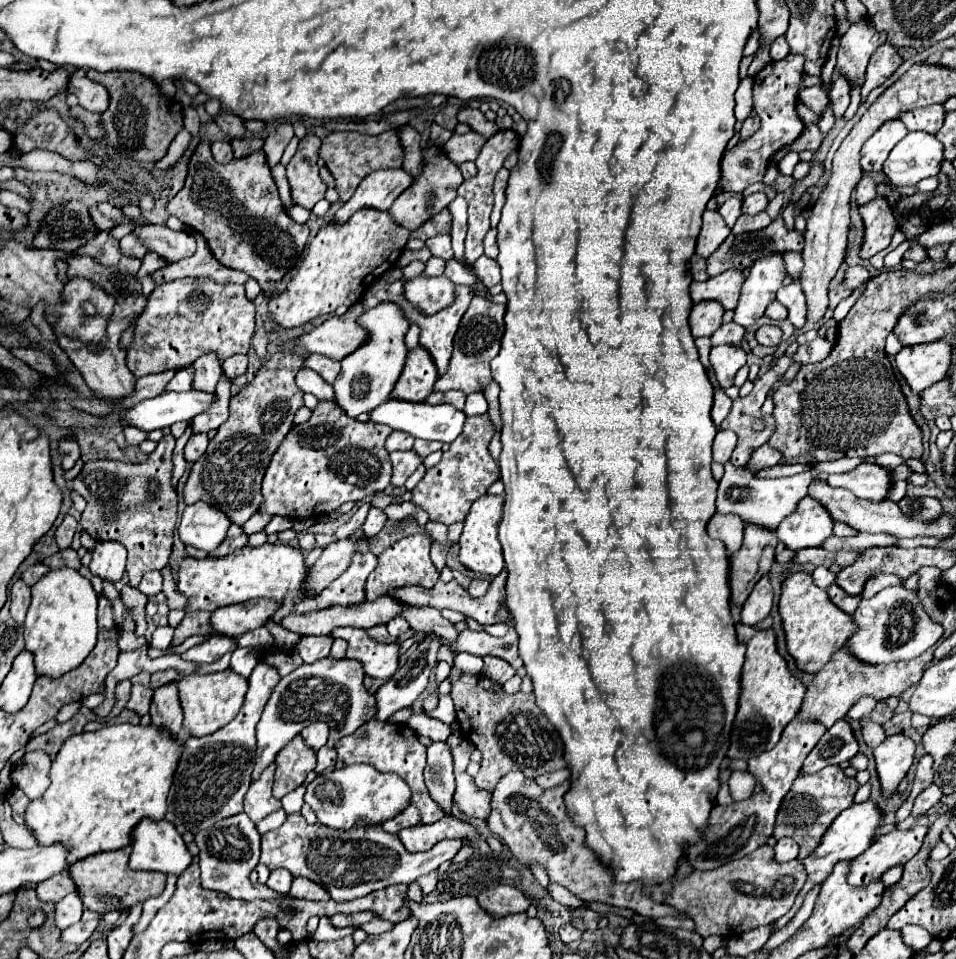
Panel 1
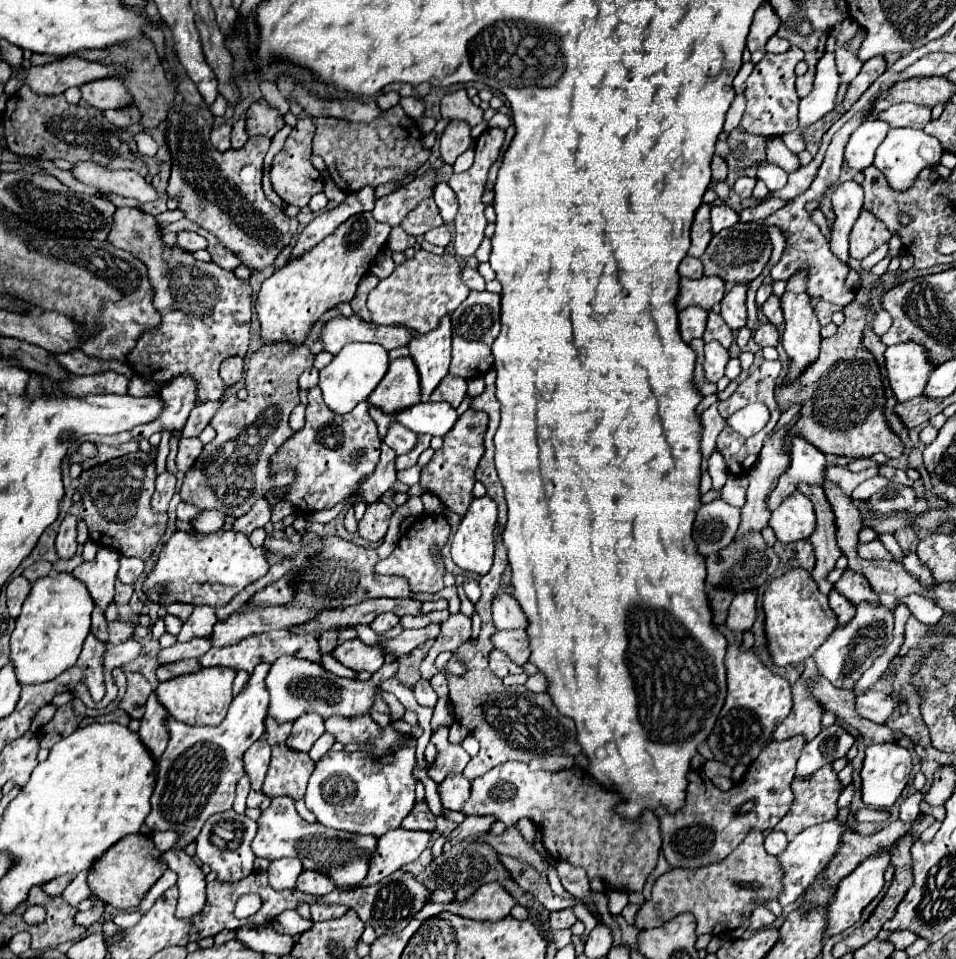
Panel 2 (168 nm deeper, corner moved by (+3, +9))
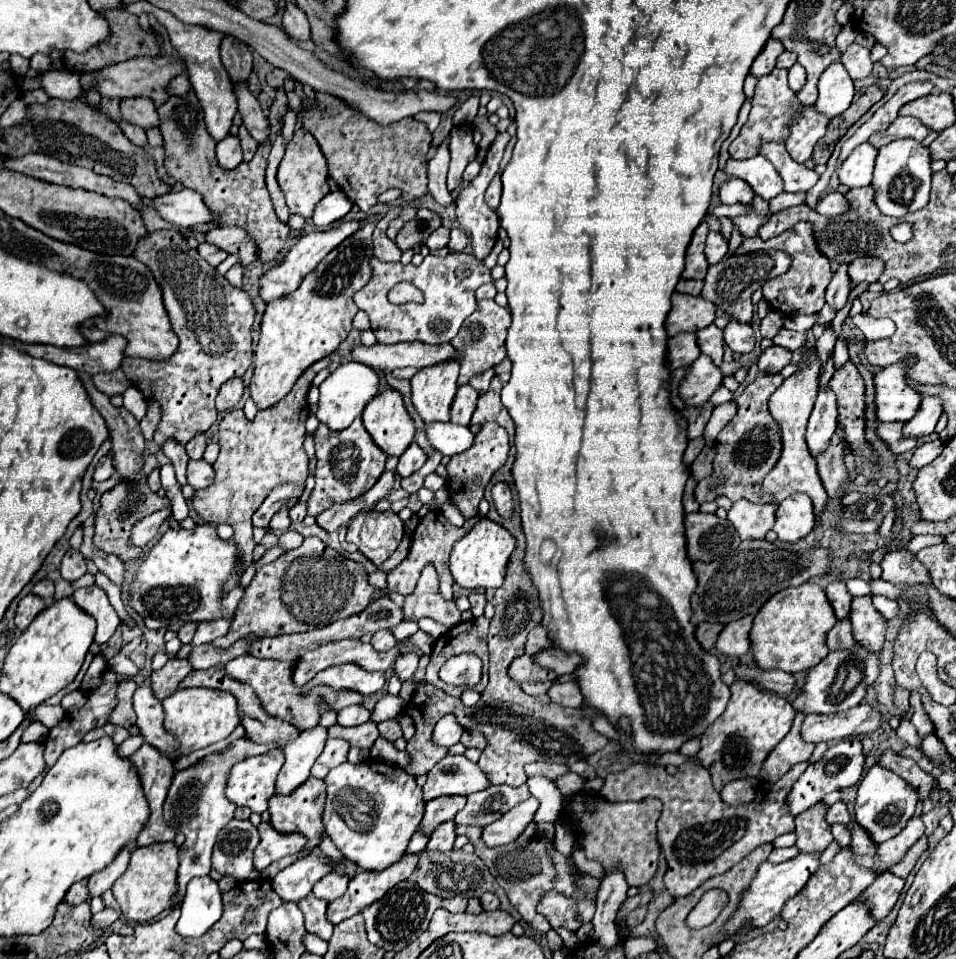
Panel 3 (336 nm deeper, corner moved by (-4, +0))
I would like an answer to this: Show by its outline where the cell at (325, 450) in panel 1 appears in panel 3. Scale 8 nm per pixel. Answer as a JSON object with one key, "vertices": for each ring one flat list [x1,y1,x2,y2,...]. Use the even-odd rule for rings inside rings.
{"vertices":[[356,418,350,428,342,432,334,432,326,428,326,424,320,422,316,434,316,454,318,454,318,466,316,466,316,486,310,494,364,494,376,480,380,478,380,472,384,472,386,454,380,452,380,448,374,444,372,436,364,428,362,420]]}

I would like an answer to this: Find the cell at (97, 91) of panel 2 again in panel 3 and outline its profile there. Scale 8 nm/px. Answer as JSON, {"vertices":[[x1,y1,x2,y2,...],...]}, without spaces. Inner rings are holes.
{"vertices":[[122,98,120,100,120,116,128,124,136,124,140,128,158,126,158,114,154,120,154,104,148,98]]}

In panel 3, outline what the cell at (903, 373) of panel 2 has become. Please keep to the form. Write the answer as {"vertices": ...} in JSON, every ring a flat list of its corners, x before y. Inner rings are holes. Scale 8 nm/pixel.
{"vertices":[[906,356,904,360,882,368,876,376,876,406,878,406,878,420,880,422,908,422,920,402,922,402,922,394,918,390,914,390,908,384,908,374,906,370,916,364,916,356]]}

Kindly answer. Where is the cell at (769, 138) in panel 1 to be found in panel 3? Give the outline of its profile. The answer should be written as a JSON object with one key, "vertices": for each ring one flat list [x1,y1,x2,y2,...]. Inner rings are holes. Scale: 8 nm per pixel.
{"vertices":[[774,68,770,74,758,80,748,122,742,126,738,138,730,144,730,156,744,160,756,156,760,152,760,146,766,142,786,142,790,134,790,126,794,118,800,114,800,110,802,110,802,102,798,100,796,92,790,90,788,86,788,70]]}

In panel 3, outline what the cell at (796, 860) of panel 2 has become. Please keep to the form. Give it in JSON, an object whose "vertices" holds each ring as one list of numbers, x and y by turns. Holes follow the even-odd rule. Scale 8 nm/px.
{"vertices":[[800,852,796,858,792,858,792,860,788,860,788,862,782,862,782,864,764,862,764,864,758,868,758,872,756,872,752,884,746,888,744,898,742,898,742,904,740,904,740,910,738,910,738,912,732,916,732,920,726,924,728,934,736,934,738,928,740,928,744,922,748,922,748,920,752,920,752,926,754,926,754,928,762,928,762,926,766,926,770,920,778,918,780,912,782,912,782,908,784,908,784,904,786,904,792,896,796,896,796,894,806,886,808,878,818,870,818,866,820,866,820,852,810,852,810,854,802,854,802,852]]}

